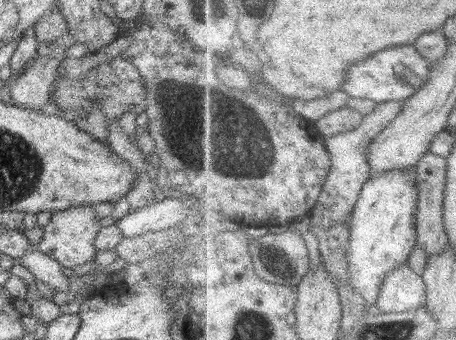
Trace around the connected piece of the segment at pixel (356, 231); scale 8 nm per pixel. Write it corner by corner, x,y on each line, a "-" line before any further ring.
394,169
375,175
365,184
354,211
348,251
349,283
369,304
377,305
390,271
409,262
419,245
420,185
411,172

